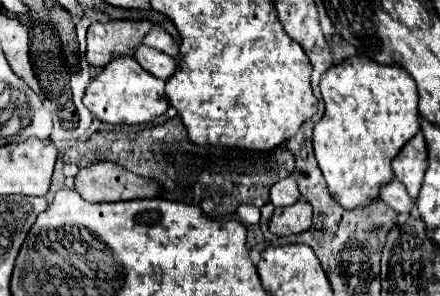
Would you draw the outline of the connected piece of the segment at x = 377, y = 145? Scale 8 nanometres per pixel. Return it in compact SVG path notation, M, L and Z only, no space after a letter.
M349 58L329 68L319 82L325 114L315 124L313 148L329 192L343 208L369 204L379 188L393 180L391 160L419 132L417 90L399 64Z

